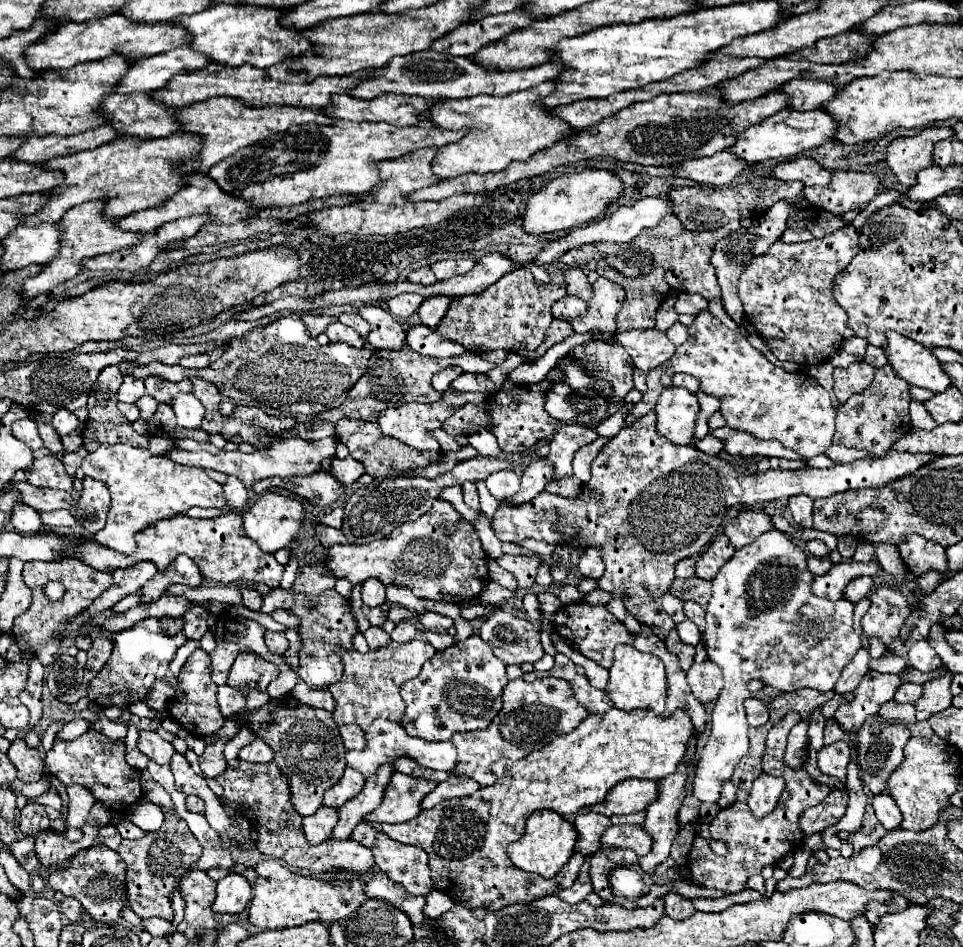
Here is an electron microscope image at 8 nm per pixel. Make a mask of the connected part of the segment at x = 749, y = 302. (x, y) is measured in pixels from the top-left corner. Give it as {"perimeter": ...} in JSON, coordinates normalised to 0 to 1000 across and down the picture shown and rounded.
{"perimeter":[[[880,238],[853,252],[836,257],[805,254],[796,267],[784,271],[767,293],[767,314],[774,324],[776,339],[796,360],[801,373],[809,381],[826,381],[830,385],[846,385],[861,381],[875,364],[875,350],[880,345],[880,331],[865,314],[867,293],[882,280],[892,265],[892,250],[886,238]]]}

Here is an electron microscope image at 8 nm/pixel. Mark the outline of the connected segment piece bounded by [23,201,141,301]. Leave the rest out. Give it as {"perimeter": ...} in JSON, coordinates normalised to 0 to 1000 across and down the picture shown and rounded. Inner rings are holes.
{"perimeter":[[[90,212],[86,216],[76,219],[74,223],[70,223],[65,227],[65,231],[61,233],[63,240],[63,250],[61,250],[61,269],[51,276],[49,280],[45,280],[45,286],[40,286],[40,290],[30,293],[24,297],[24,316],[36,316],[38,312],[51,307],[53,303],[76,295],[80,288],[84,288],[84,276],[88,271],[99,271],[99,269],[107,269],[107,267],[117,267],[124,265],[128,261],[136,261],[140,257],[146,254],[146,246],[134,246],[134,244],[126,244],[119,235],[119,231],[109,231],[105,227],[107,221],[107,212]]]}

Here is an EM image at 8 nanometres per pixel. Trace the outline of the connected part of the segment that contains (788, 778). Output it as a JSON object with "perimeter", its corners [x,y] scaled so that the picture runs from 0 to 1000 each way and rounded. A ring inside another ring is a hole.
{"perimeter":[[[817,753],[796,776],[796,785],[794,785],[794,795],[790,801],[790,810],[793,816],[813,820],[815,823],[815,833],[811,837],[811,844],[805,852],[805,856],[792,865],[786,865],[780,861],[776,848],[763,846],[759,852],[753,852],[745,859],[745,863],[736,869],[738,875],[738,884],[745,888],[751,888],[755,892],[755,903],[742,903],[736,897],[736,890],[730,884],[722,884],[720,890],[720,899],[715,903],[715,922],[718,922],[718,930],[728,935],[728,937],[740,937],[740,939],[749,939],[755,943],[765,943],[774,939],[774,932],[778,928],[778,924],[790,922],[790,918],[794,913],[803,911],[803,905],[813,905],[817,899],[828,897],[834,888],[834,878],[830,873],[830,863],[834,861],[836,854],[850,850],[859,839],[861,839],[861,831],[859,829],[850,829],[846,825],[842,825],[842,820],[838,818],[838,814],[832,812],[819,812],[813,806],[813,793],[815,793],[815,785],[817,785],[817,776],[821,772],[823,766],[830,763],[830,755],[826,753]]]}

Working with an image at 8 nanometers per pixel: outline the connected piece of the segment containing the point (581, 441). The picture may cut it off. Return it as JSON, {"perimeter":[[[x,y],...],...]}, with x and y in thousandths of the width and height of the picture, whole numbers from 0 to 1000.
{"perimeter":[[[588,448],[574,459],[572,464],[572,476],[568,485],[576,491],[576,506],[585,502],[595,502],[593,497],[593,487],[597,478],[605,472],[618,466],[622,459],[618,453],[610,453],[601,448]]]}

